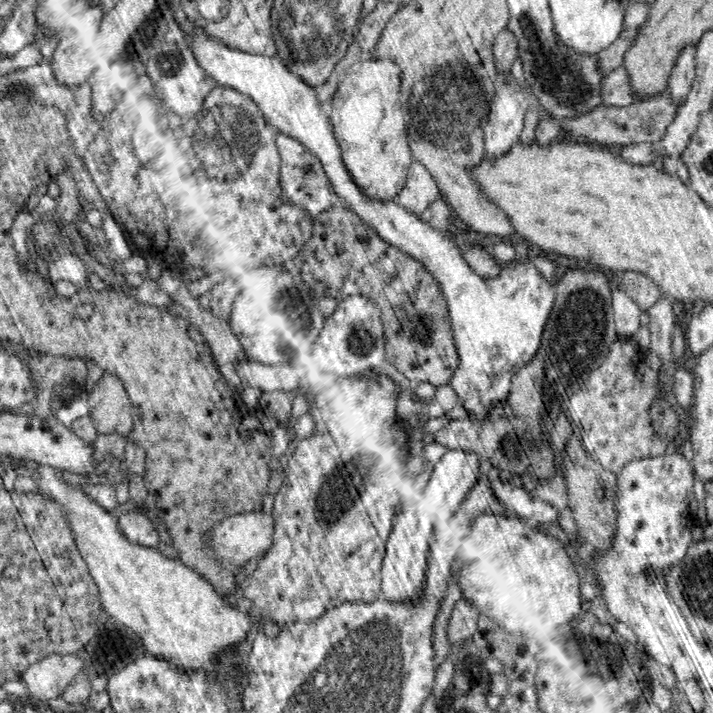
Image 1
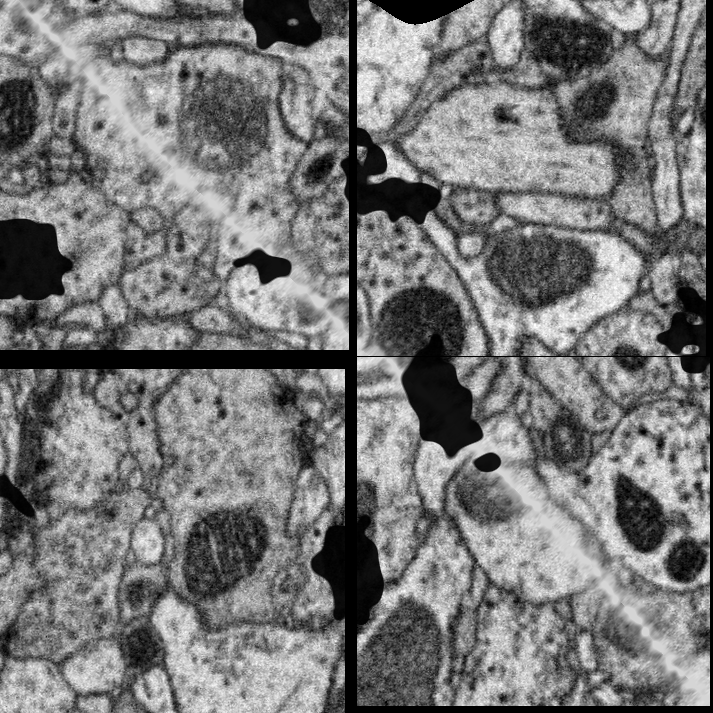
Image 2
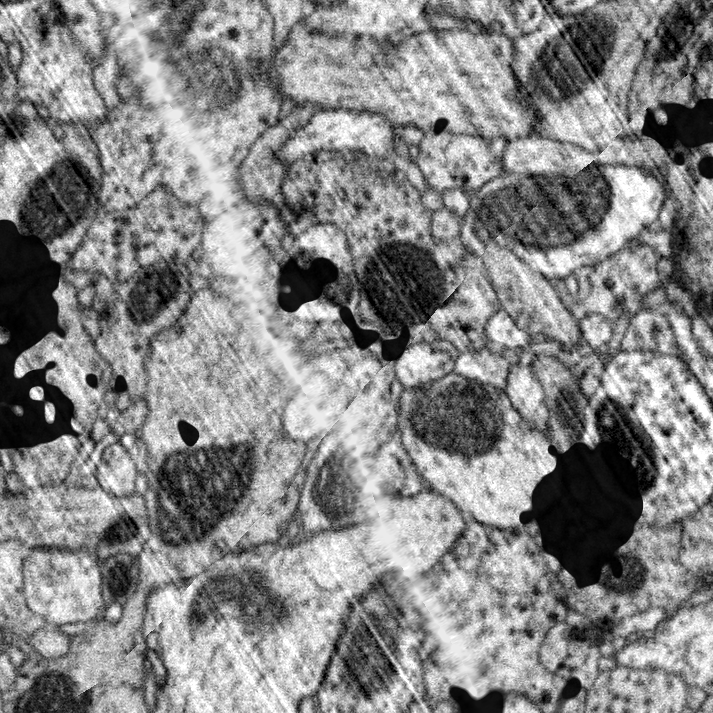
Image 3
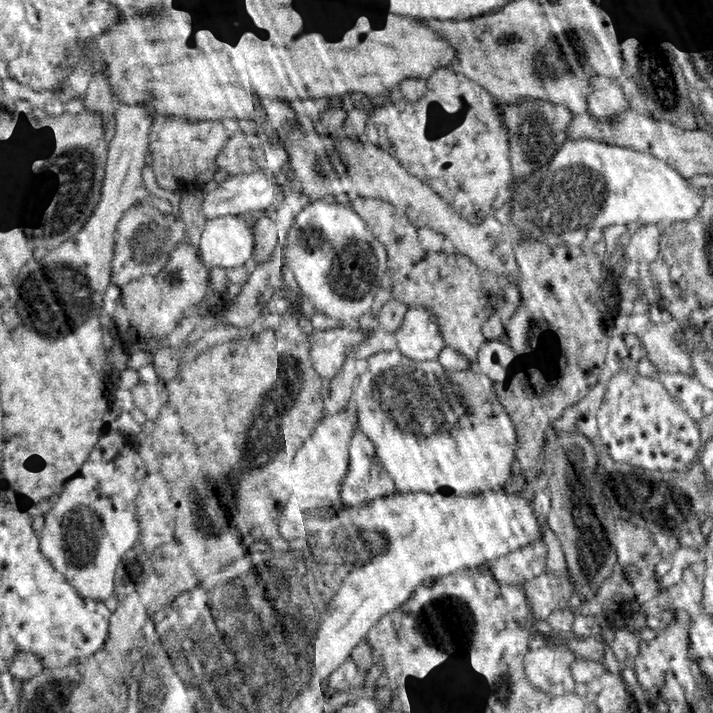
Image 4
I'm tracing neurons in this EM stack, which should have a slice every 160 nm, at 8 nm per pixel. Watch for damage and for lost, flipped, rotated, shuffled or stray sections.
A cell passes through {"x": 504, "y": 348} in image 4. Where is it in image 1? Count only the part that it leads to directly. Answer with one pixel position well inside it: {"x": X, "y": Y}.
{"x": 656, "y": 509}

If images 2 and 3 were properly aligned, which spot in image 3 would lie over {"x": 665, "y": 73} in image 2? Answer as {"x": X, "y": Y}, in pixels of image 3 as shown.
{"x": 651, "y": 30}

